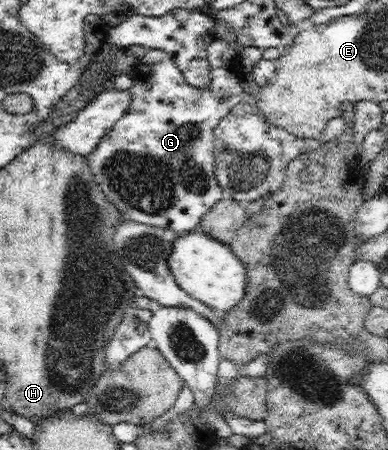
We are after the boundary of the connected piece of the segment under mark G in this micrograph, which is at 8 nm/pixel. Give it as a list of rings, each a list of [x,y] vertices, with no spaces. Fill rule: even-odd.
[[[217,37],[208,47],[211,83],[205,89],[187,84],[182,71],[162,49],[147,49],[131,73],[132,93],[127,111],[101,138],[88,162],[96,185],[126,219],[161,229],[185,234],[200,224],[201,218],[212,205],[225,196],[214,174],[214,131],[218,123],[235,105],[248,99],[241,87],[242,63],[238,44]]]

